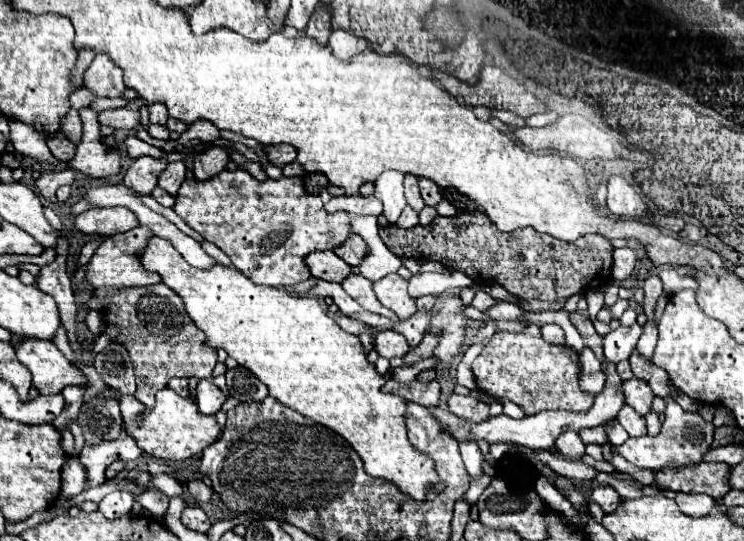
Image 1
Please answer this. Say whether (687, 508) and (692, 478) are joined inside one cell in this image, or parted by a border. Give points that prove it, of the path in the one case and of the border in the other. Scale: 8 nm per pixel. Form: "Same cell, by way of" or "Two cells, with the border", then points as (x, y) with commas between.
Two cells, with the border (676, 492), (706, 494), (710, 497), (713, 497), (715, 500)

